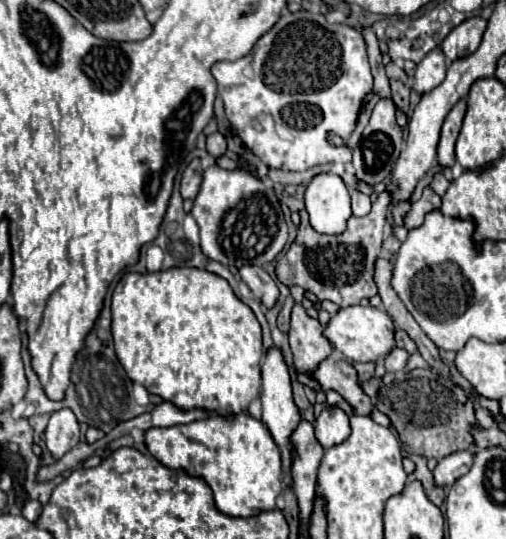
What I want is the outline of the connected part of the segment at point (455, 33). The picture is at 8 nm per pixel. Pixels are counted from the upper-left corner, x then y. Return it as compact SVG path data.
M472 17L472 19L466 19L464 23L456 25L442 43L442 51L448 57L448 61L460 59L460 57L476 51L484 29L486 29L486 19L482 19L482 17Z

